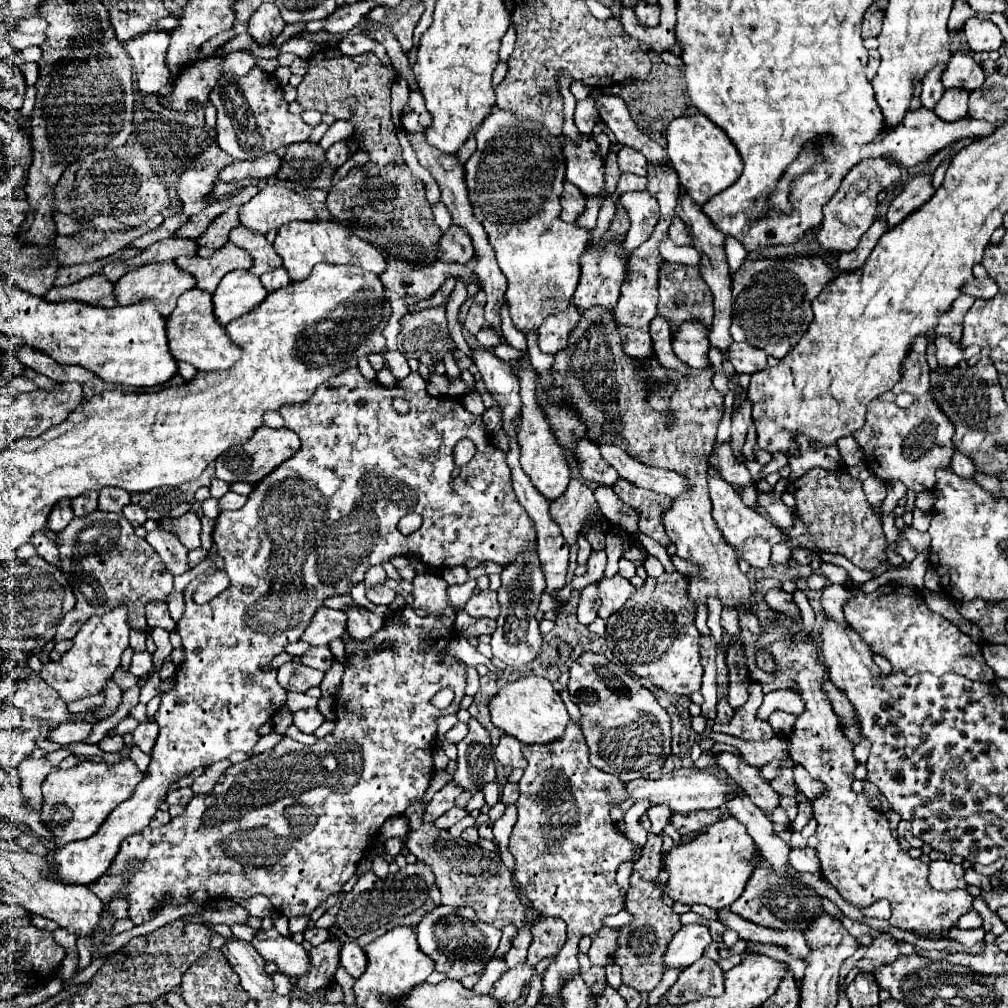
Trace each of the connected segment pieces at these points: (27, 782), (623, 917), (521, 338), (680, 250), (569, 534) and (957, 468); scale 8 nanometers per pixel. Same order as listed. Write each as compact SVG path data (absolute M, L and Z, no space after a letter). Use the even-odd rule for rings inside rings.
M26 758L20 764L20 774L18 776L20 776L20 784L22 784L22 794L26 798L26 806L34 812L40 812L40 806L44 802L40 786L50 772L52 772L52 766L46 758L40 758L40 760Z
M623 909L618 914L605 918L604 925L612 928L619 928L630 924L632 919L633 916Z
M506 304L502 306L502 336L506 338L506 342L510 346L518 348L526 356L526 336L512 326L512 320L510 320L508 312L506 312Z
M666 240L662 246L662 256L666 256L668 262L678 262L684 266L698 266L702 268L702 262L698 258L698 250L694 250L692 246L676 246L672 240Z
M572 478L566 492L556 498L554 502L550 502L550 516L554 518L554 522L560 526L562 536L568 544L574 544L580 528L584 524L598 524L600 520L604 520L592 488L586 486L582 480Z
M956 452L954 458L952 458L952 470L954 470L958 476L962 476L962 478L970 478L970 480L972 480L974 474L976 474L976 468L974 468L972 460L970 460L968 456L960 454L960 452Z

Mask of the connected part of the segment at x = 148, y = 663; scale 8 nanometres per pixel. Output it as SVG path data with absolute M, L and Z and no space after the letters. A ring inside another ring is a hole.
M136 652L136 654L132 656L130 672L132 672L134 676L142 678L142 676L146 676L152 668L154 668L154 664L152 664L152 656L150 656L148 652Z

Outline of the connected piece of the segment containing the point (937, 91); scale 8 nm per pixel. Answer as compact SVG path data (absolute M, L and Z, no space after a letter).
M938 64L936 68L932 68L926 78L922 80L922 94L920 94L920 100L922 100L922 106L926 110L934 110L934 106L940 102L942 94L944 94L944 86L940 82L940 76L944 72L944 64Z

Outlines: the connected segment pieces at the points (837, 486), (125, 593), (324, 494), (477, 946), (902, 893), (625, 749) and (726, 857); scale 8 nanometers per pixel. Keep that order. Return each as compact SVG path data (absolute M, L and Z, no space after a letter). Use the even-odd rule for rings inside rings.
M812 468L804 476L800 476L794 486L794 528L786 532L786 542L773 546L772 563L786 563L792 549L797 546L808 548L812 552L826 550L830 554L842 554L862 570L876 570L888 560L882 520L866 500L862 482L858 478L852 478L846 470L830 472L824 468Z
M94 510L94 514L72 518L70 526L66 526L62 534L56 534L56 544L60 552L60 570L74 590L76 606L62 618L54 642L74 638L88 616L104 614L118 602L128 604L130 626L144 628L144 606L152 600L166 600L174 590L174 576L166 570L156 550L134 534L134 526L126 522L124 514ZM80 534L86 534L86 538L80 540Z
M350 368L340 374L340 386L330 382L322 384L308 402L280 408L286 428L298 434L302 446L298 454L278 466L274 474L254 484L254 490L240 510L220 512L214 540L224 560L230 586L206 604L192 600L194 586L184 590L186 610L178 620L176 632L182 636L186 656L176 672L174 688L162 696L154 716L160 734L152 748L148 776L136 786L130 800L110 812L110 818L106 818L98 834L50 852L50 868L60 882L90 884L102 876L112 864L120 842L150 824L172 782L188 776L198 766L224 760L232 752L252 754L260 740L260 726L286 704L286 690L278 684L276 670L270 668L272 658L284 652L288 644L300 640L310 618L314 618L326 598L350 594L352 588L364 580L368 568L384 566L392 562L394 556L416 556L422 558L422 564L436 570L464 564L470 558L478 562L492 560L506 566L514 562L520 550L536 544L534 524L522 506L518 506L512 490L506 454L488 442L490 436L482 426L482 418L468 412L450 396L412 396L408 402L408 414L398 414L392 406L392 394L368 400L366 378L358 368ZM462 438L472 438L478 450L466 466L456 466L454 446ZM410 512L422 516L422 526L404 536L398 530L398 520Z
M436 906L418 924L418 944L424 954L436 962L436 970L444 972L452 980L462 980L468 974L480 972L498 948L502 932L480 922L474 910L454 910L448 906Z
M768 628L766 634L760 634L754 641L749 634L741 629L740 641L752 680L762 684L767 682L772 688L784 686L798 690L806 702L806 710L798 716L794 734L790 736L788 754L812 778L824 784L824 792L812 800L814 818L818 822L816 836L820 838L820 844L816 852L822 864L822 876L840 892L844 900L858 908L886 898L892 906L892 926L928 940L946 938L952 928L958 928L960 916L972 910L972 896L968 890L934 890L928 884L928 866L920 858L910 858L910 854L902 850L898 840L892 836L886 816L868 804L870 798L864 792L852 790L854 768L858 762L852 754L852 744L844 736L838 716L822 690L822 682L828 680L828 674L822 670L814 642L802 638L798 644L790 644L790 638L780 628ZM758 650L772 654L776 662L774 676L756 666L755 653Z
M594 652L580 656L570 668L568 692L582 712L582 732L590 748L590 762L628 782L664 766L670 756L670 716L622 662L610 662L608 666L606 660Z
M728 818L720 820L706 828L706 832L696 834L686 844L674 844L672 850L662 858L662 870L668 872L668 882L656 882L656 888L672 898L674 902L682 904L706 904L716 910L730 906L744 890L748 876L752 874L754 866L748 862L756 852L754 840L748 836L746 826L738 820Z

